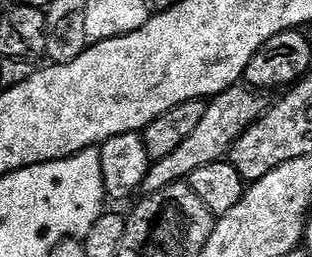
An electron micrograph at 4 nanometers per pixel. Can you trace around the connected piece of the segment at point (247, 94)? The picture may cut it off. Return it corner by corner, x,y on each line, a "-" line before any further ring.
232,87
221,91
207,101
207,110
201,123
190,133
185,143
177,147
177,151
167,155
160,161
151,161
150,169
143,179
141,186
144,194
156,193
170,185
186,182
193,175
193,171
201,167
209,167
209,163
224,160
230,154
235,140
253,123
262,119
269,108
262,92
250,87

